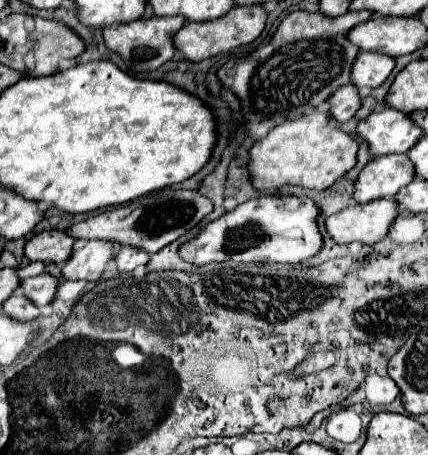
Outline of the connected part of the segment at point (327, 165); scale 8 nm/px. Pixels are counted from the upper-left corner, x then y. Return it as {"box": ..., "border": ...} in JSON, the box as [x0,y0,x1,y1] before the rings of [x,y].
{"box":[248,111,358,195],"border":[[[314,111],[298,119],[274,127],[264,139],[256,141],[248,151],[248,175],[256,191],[276,195],[278,189],[300,185],[304,189],[328,189],[356,163],[358,143],[352,135],[340,131],[340,123],[330,119],[326,111]]]}

